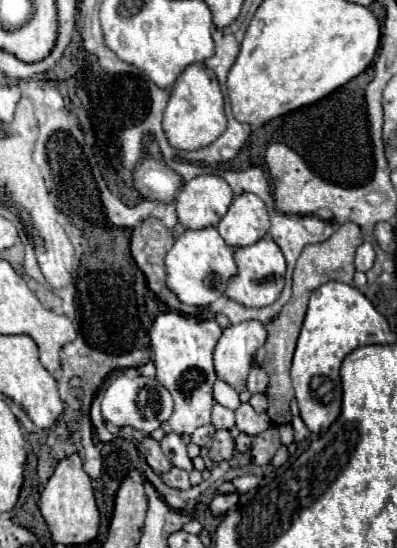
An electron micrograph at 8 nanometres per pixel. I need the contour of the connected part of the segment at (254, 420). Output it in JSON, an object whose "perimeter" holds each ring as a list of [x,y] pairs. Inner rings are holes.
{"perimeter":[[[241,404],[237,410],[235,410],[235,420],[237,420],[237,428],[239,432],[243,434],[249,434],[249,436],[257,436],[261,434],[263,430],[267,430],[271,426],[269,422],[269,416],[263,412],[263,414],[257,414],[251,404]]]}

